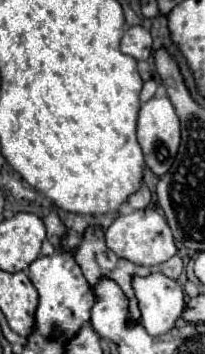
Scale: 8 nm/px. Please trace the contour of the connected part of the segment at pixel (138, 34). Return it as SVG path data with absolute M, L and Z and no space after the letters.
M131 26L121 40L121 52L135 60L147 60L151 56L151 44L153 40L147 28Z

